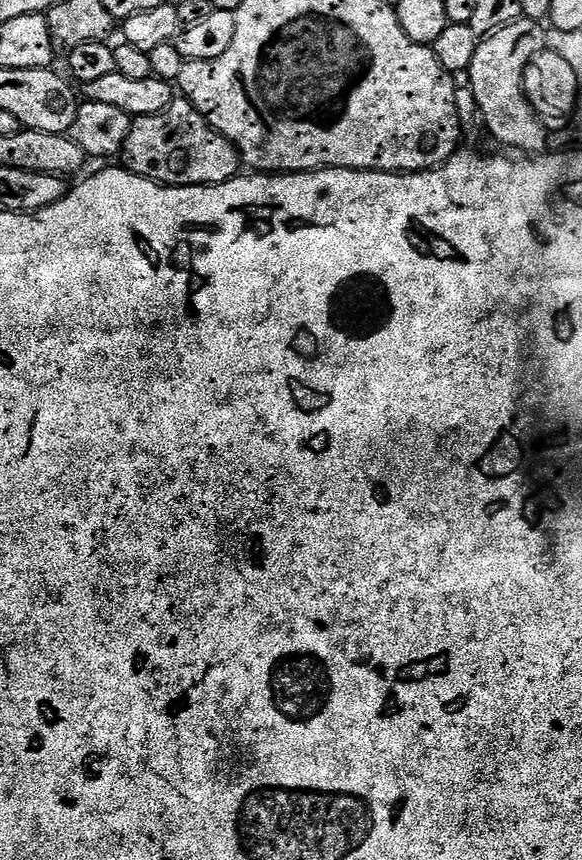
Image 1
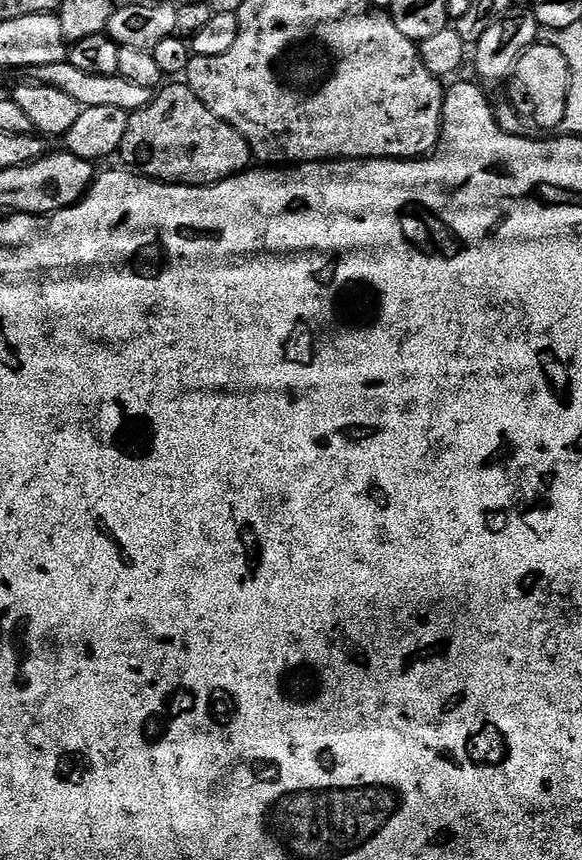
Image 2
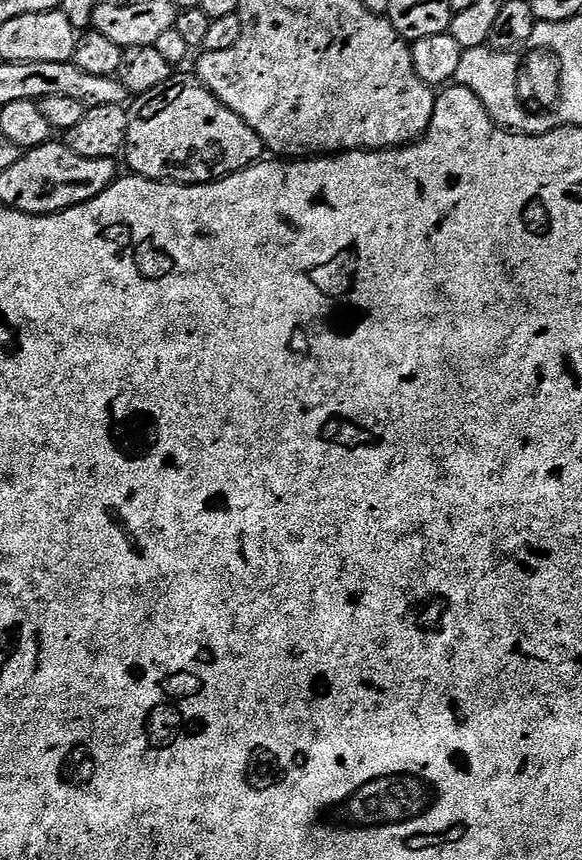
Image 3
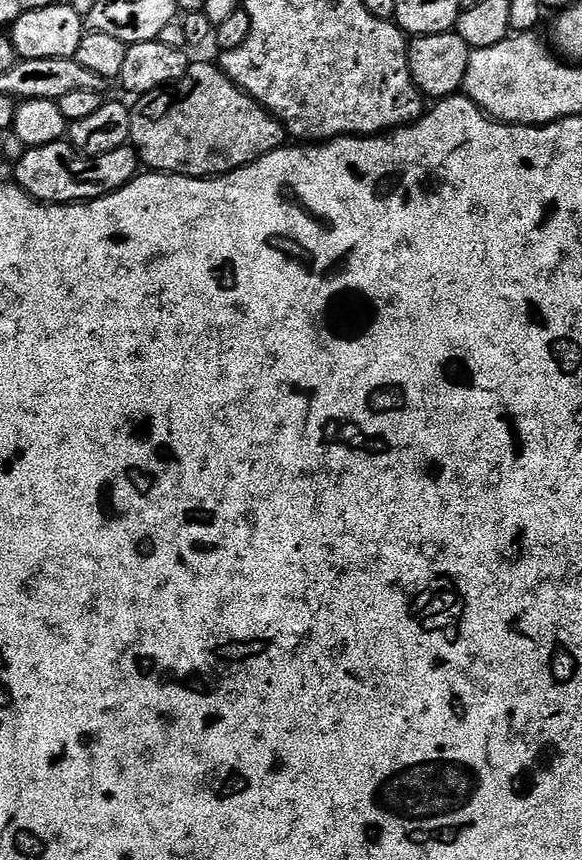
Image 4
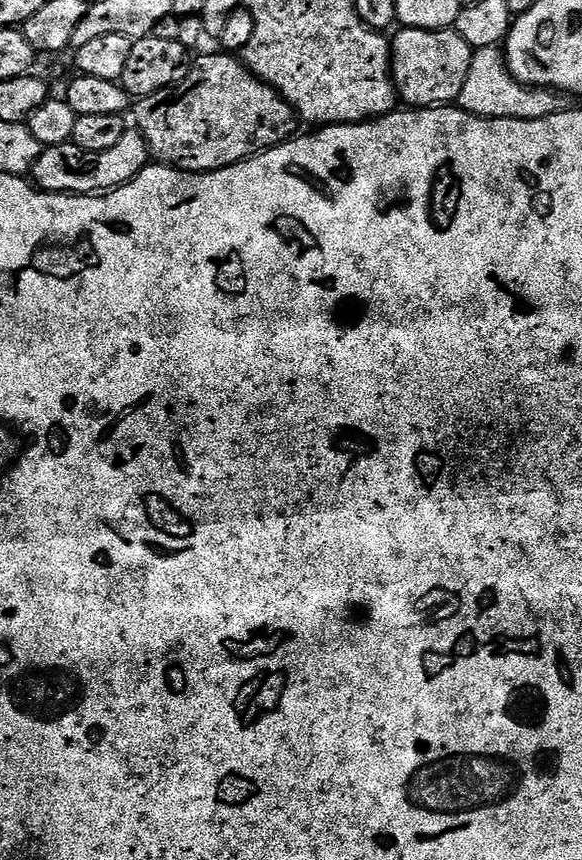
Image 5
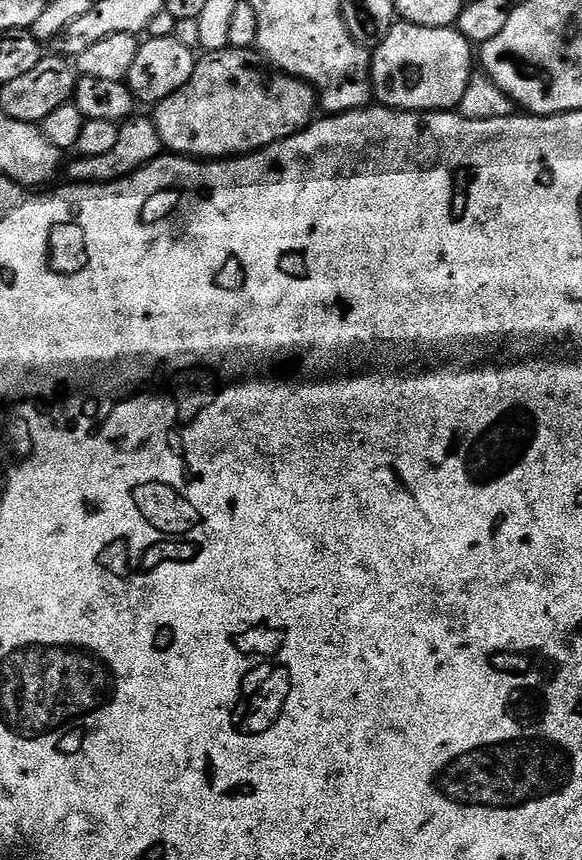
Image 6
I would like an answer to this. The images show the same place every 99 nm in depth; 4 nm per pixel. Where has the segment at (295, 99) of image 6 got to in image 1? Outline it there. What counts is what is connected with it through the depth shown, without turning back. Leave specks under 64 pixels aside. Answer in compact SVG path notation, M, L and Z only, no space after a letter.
M183 98L173 99L172 104L158 114L133 119L132 129L124 143L122 164L135 176L173 188L225 184L242 168L240 153L231 140L212 129L204 121L204 115Z

